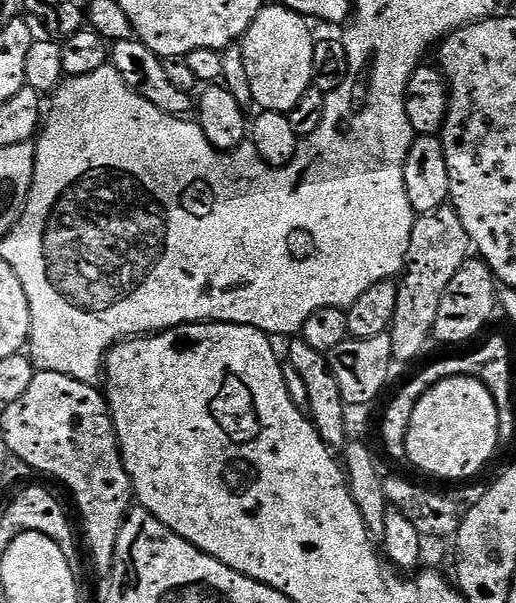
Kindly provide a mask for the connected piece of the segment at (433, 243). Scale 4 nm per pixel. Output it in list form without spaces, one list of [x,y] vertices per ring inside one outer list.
[[[451,205],[440,206],[434,212],[419,215],[410,232],[410,248],[404,268],[398,278],[398,298],[392,321],[392,357],[397,363],[412,362],[433,341],[434,319],[438,304],[446,292],[446,284],[454,280],[454,272],[470,257],[470,243],[458,212]]]

